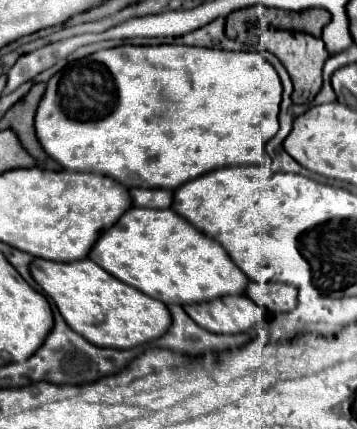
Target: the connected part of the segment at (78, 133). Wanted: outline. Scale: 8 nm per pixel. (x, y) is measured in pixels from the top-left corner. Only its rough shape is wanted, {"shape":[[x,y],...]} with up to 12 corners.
{"shape":[[117,46],[35,114],[65,170],[175,190],[263,164],[259,52]]}

